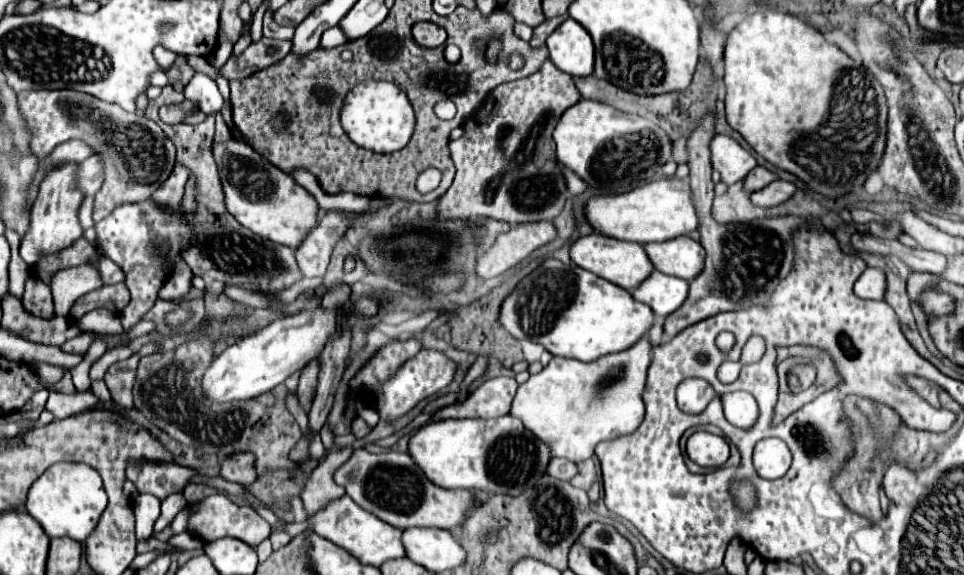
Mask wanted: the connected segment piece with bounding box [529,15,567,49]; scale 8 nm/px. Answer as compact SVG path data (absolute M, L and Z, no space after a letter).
M563 15L563 17L555 17L555 19L549 19L549 21L543 21L541 25L537 25L535 29L533 29L533 37L529 39L529 45L533 47L533 49L537 49L537 47L541 47L543 43L545 43L545 39L549 37L549 33L565 19L567 15Z

